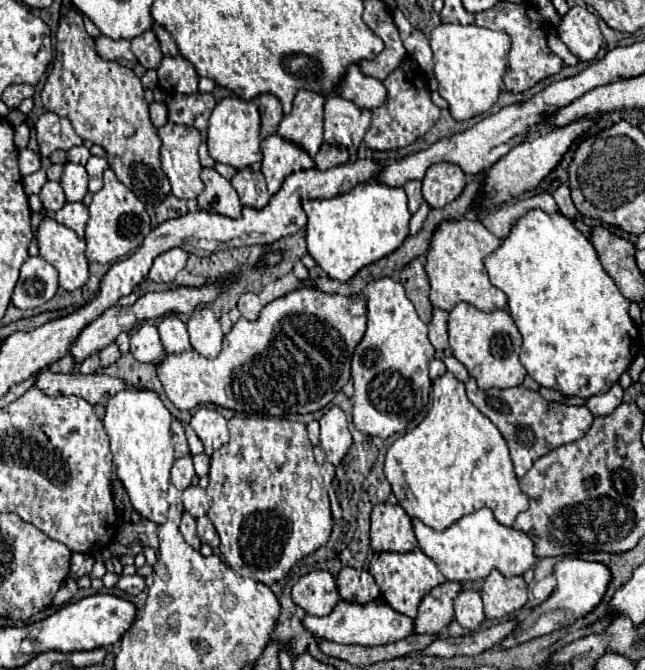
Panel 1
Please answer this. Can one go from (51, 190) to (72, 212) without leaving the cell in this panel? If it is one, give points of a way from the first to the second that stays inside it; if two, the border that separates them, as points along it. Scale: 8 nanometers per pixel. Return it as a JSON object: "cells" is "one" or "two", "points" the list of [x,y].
{"cells":"two","points":[[52,216],[54,212],[57,212],[58,210],[60,210],[60,208],[63,208],[64,204],[67,204],[67,202]]}

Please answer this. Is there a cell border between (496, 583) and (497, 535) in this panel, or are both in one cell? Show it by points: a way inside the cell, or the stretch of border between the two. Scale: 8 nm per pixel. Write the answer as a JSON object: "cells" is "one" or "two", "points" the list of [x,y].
{"cells":"two","points":[[481,583],[494,570],[498,570],[506,578],[523,576]]}

